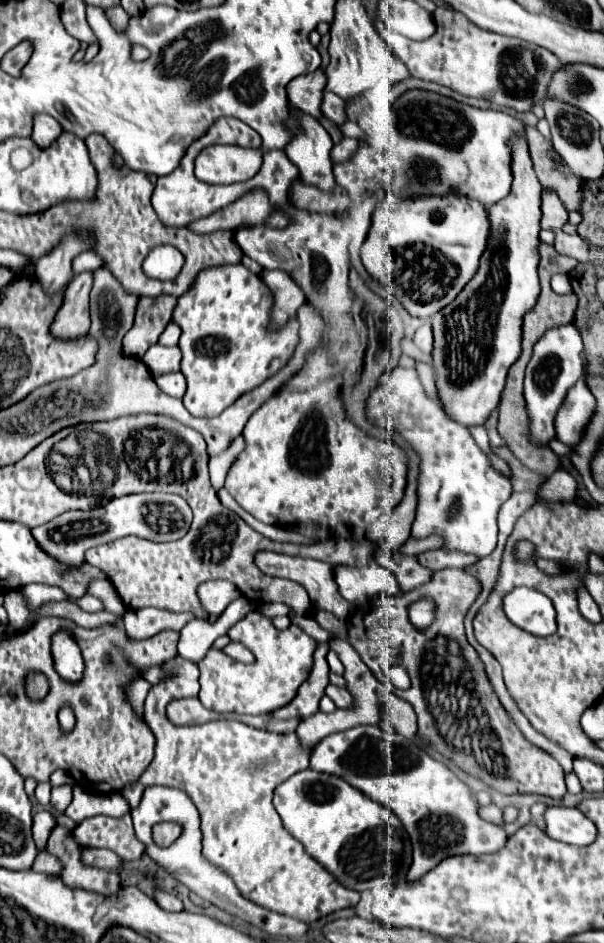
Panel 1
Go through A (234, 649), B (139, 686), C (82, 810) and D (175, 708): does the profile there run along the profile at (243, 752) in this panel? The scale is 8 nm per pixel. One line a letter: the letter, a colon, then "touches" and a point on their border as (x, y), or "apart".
A: apart
B: touches (144, 701)
C: touches (126, 799)
D: touches (183, 725)

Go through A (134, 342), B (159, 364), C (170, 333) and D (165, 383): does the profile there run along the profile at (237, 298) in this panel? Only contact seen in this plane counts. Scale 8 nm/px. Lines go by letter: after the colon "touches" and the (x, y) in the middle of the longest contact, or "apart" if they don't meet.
A: touches (173, 309)
B: touches (182, 356)
C: touches (180, 329)
D: touches (186, 383)

